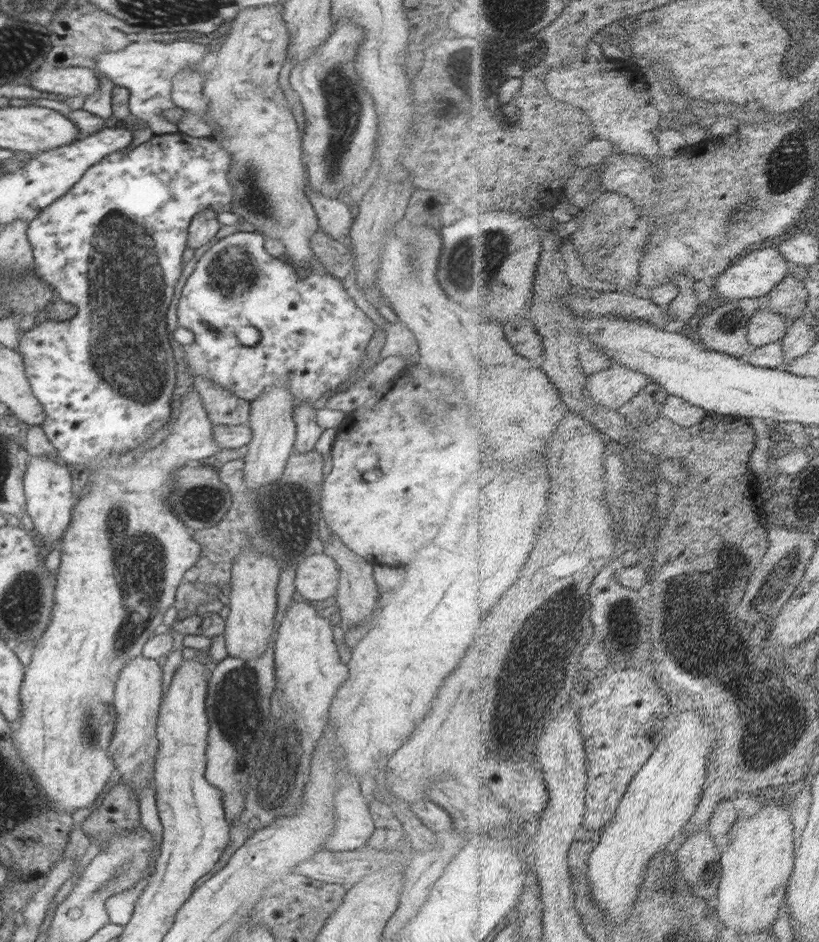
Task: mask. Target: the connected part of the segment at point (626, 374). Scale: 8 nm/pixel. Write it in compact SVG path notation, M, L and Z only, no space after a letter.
M614 362L612 369L594 374L588 383L589 395L608 411L621 410L646 386L654 382L646 373Z

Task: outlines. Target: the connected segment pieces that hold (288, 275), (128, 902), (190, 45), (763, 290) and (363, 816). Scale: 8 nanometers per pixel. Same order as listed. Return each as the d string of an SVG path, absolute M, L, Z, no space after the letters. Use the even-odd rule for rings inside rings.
M250 228L239 229L215 243L200 257L196 262L194 271L190 274L179 300L177 308L177 324L180 327L189 329L194 335L194 341L188 346L182 348L185 353L186 363L190 370L192 378L206 378L212 380L216 386L231 390L236 398L252 402L260 398L263 392L266 392L274 384L284 384L289 386L292 396L300 399L302 402L316 402L328 390L335 390L352 376L354 371L362 368L364 359L366 359L366 349L374 335L376 328L374 322L354 303L354 299L346 293L343 287L340 275L329 272L326 275L320 275L314 271L302 272L302 269L293 266L287 259L282 257L273 257L264 249L266 238L260 233L256 233Z
M154 867L150 868L150 874L146 878L142 878L142 880L136 882L132 888L124 890L122 894L116 894L116 896L108 898L105 903L105 910L109 916L108 922L112 924L121 924L122 926L128 924L128 921L133 915L138 897L142 895L144 887L146 887L148 881L150 881L152 871L154 871Z
M131 42L118 52L97 54L95 56L97 66L95 66L94 72L99 79L104 74L114 84L128 88L130 112L139 119L147 121L155 135L177 133L178 125L167 119L161 119L158 114L163 110L175 107L171 93L176 73L186 66L200 68L207 53L208 48L202 44L200 44L200 52L198 52L198 44L194 44L194 42Z
M767 247L752 251L712 282L716 286L715 292L720 292L727 302L745 298L767 299L771 292L787 279L792 268L793 264L783 255L780 247Z
M342 776L340 792L336 794L338 822L334 834L328 838L330 850L354 850L366 844L370 838L374 824L360 794L360 786L354 776Z

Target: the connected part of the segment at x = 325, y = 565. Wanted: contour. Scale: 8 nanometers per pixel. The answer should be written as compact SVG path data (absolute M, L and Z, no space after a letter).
M322 552L311 554L296 568L296 597L304 600L326 600L335 596L339 581L339 566Z

